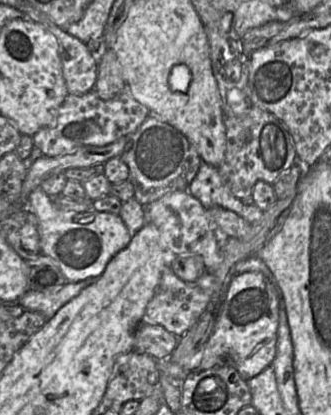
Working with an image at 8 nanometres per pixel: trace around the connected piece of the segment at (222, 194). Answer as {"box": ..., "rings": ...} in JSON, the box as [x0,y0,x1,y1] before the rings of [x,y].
{"box":[187,161,264,223],"rings":[[[201,161],[199,171],[189,184],[187,191],[198,199],[209,211],[213,207],[222,207],[241,216],[248,223],[258,222],[264,212],[254,205],[245,205],[224,185],[219,167]]]}

